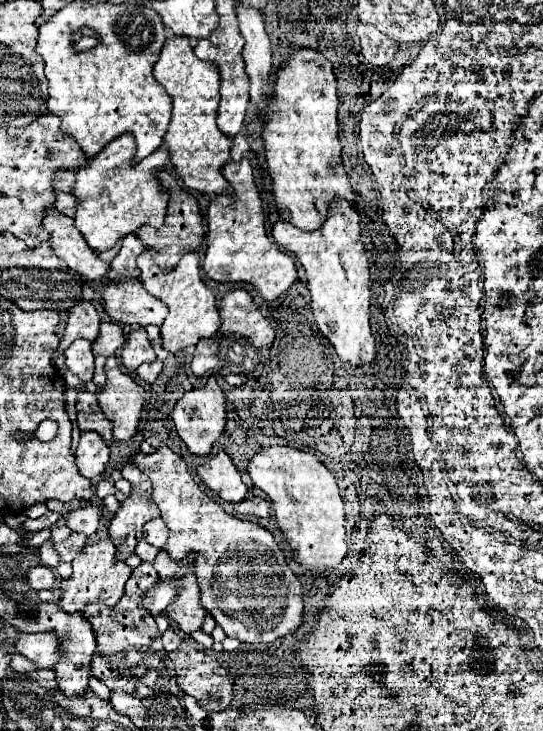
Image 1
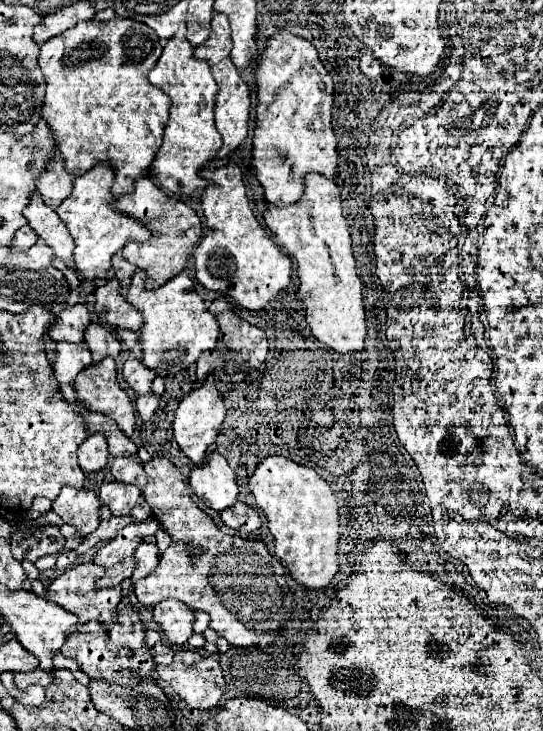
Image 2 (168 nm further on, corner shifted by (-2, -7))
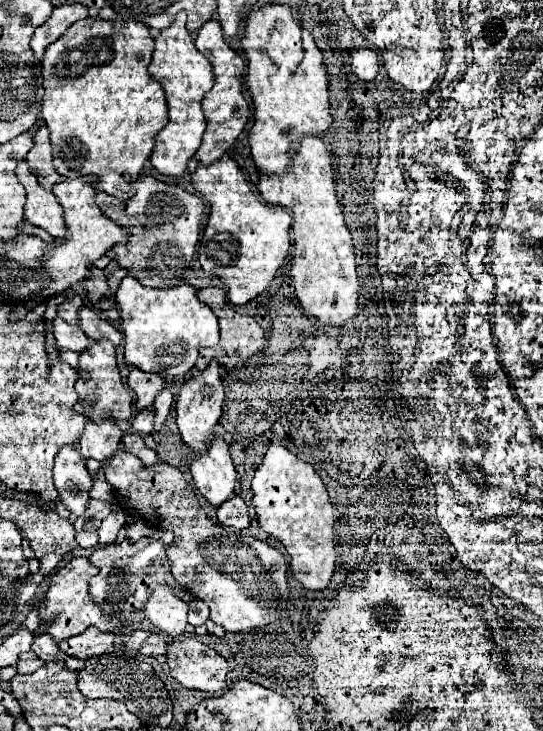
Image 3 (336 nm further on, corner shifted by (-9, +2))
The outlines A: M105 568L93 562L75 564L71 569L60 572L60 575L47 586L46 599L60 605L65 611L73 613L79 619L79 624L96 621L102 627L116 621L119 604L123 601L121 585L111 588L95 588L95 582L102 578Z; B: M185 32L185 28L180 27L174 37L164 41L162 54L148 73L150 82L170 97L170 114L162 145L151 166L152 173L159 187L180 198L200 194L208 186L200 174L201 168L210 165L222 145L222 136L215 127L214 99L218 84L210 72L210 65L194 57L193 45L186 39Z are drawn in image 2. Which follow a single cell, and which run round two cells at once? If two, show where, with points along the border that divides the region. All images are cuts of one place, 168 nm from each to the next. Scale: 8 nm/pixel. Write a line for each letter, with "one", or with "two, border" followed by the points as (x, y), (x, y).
A: one
B: one

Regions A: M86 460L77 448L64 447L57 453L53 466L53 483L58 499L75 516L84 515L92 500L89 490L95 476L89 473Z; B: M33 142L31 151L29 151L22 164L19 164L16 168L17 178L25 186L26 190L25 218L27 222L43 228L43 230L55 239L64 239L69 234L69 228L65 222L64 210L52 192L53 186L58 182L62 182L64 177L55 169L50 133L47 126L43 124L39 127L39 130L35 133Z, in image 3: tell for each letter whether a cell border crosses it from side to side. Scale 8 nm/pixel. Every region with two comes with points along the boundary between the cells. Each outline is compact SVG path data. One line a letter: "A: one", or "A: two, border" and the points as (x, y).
A: one
B: two, border (24, 160), (28, 170), (43, 186), (51, 191)

